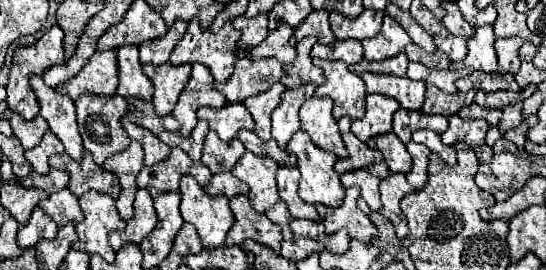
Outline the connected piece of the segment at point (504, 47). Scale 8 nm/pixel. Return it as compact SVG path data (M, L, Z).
M498 38L494 42L494 50L498 56L498 74L516 74L520 70L518 50L524 40L518 38Z

